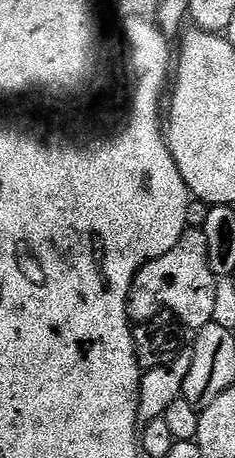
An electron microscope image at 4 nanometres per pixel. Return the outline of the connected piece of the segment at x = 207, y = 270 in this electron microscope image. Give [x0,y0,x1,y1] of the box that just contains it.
[127,229,217,329]

